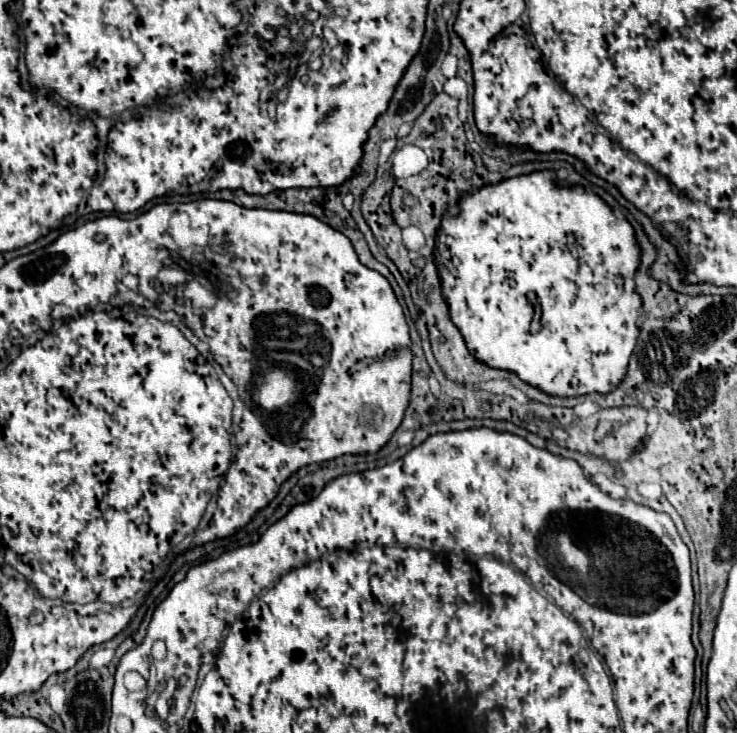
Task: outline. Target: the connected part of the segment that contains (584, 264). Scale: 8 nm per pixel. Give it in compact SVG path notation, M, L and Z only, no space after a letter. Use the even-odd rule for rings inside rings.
M545 170L545 172L533 172L527 176L519 176L519 178L509 178L503 180L501 184L495 186L485 186L479 192L473 192L469 196L465 196L459 202L459 212L447 212L443 218L443 234L445 234L445 242L449 246L451 252L451 268L453 270L441 270L441 280L443 280L443 296L449 304L449 316L453 320L453 324L461 330L467 348L473 356L477 356L479 360L483 360L485 364L493 366L493 368L501 368L507 372L515 372L523 382L533 384L537 388L541 388L547 394L553 396L581 396L581 394L589 394L589 392L611 392L615 386L619 386L619 382L625 378L627 372L627 362L629 356L637 344L637 336L639 336L639 310L641 310L641 298L633 292L635 282L633 282L633 274L639 266L639 246L635 242L635 232L633 226L627 220L617 220L611 212L611 208L595 194L585 192L583 188L565 188L565 186L555 186L553 184L555 174ZM573 236L579 258L571 256L569 244L567 240ZM527 292L537 292L541 308L543 308L543 318L541 318L541 330L537 334L529 332L529 324L533 320L533 304L527 298Z

